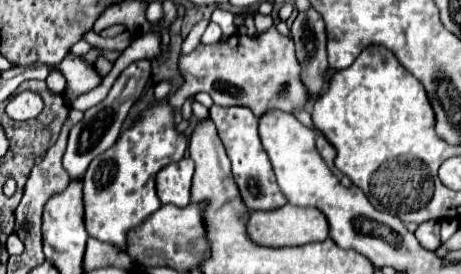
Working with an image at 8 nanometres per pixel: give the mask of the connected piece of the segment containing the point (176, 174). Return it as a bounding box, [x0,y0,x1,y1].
[157,157,193,207]

